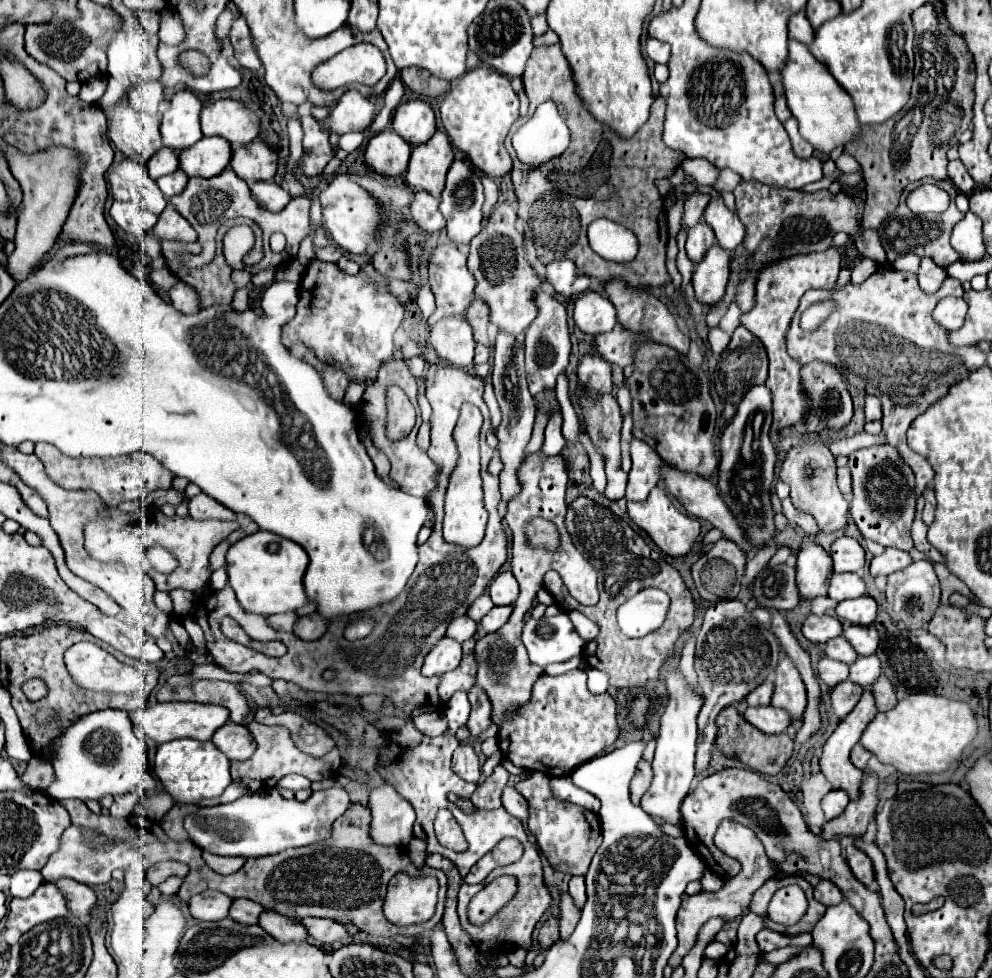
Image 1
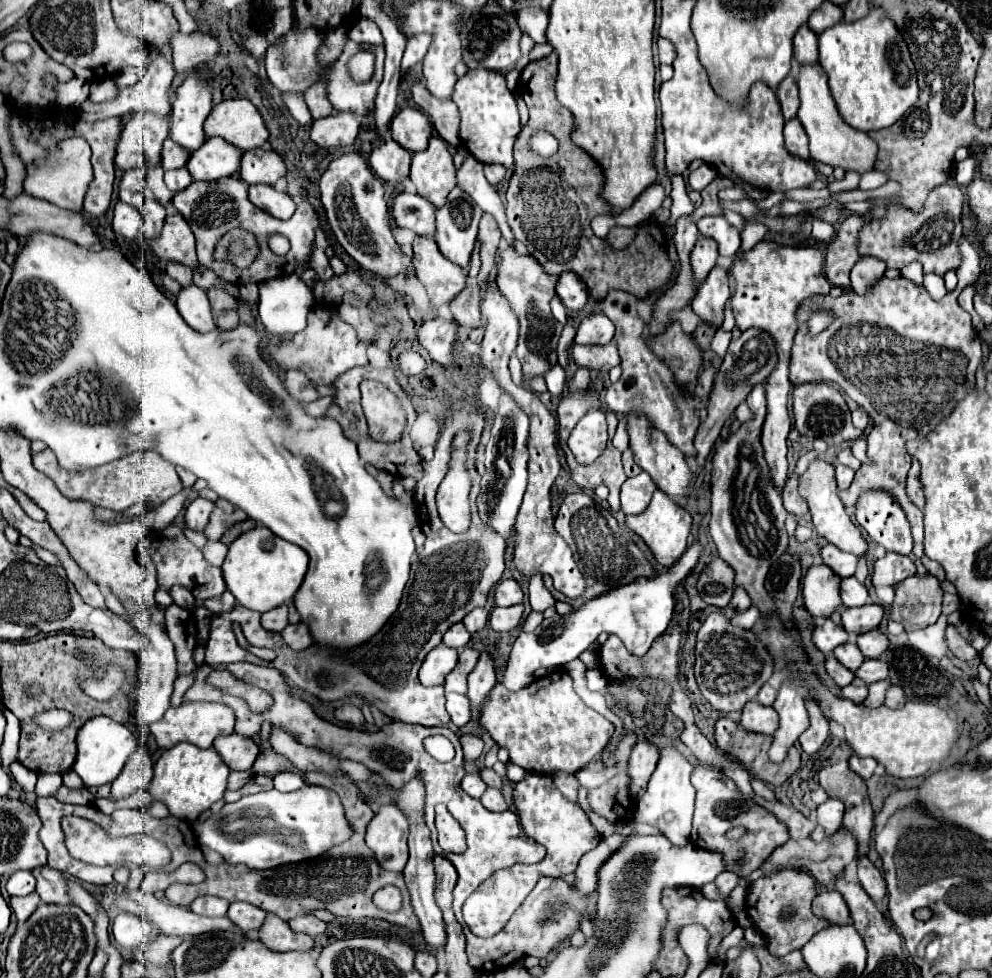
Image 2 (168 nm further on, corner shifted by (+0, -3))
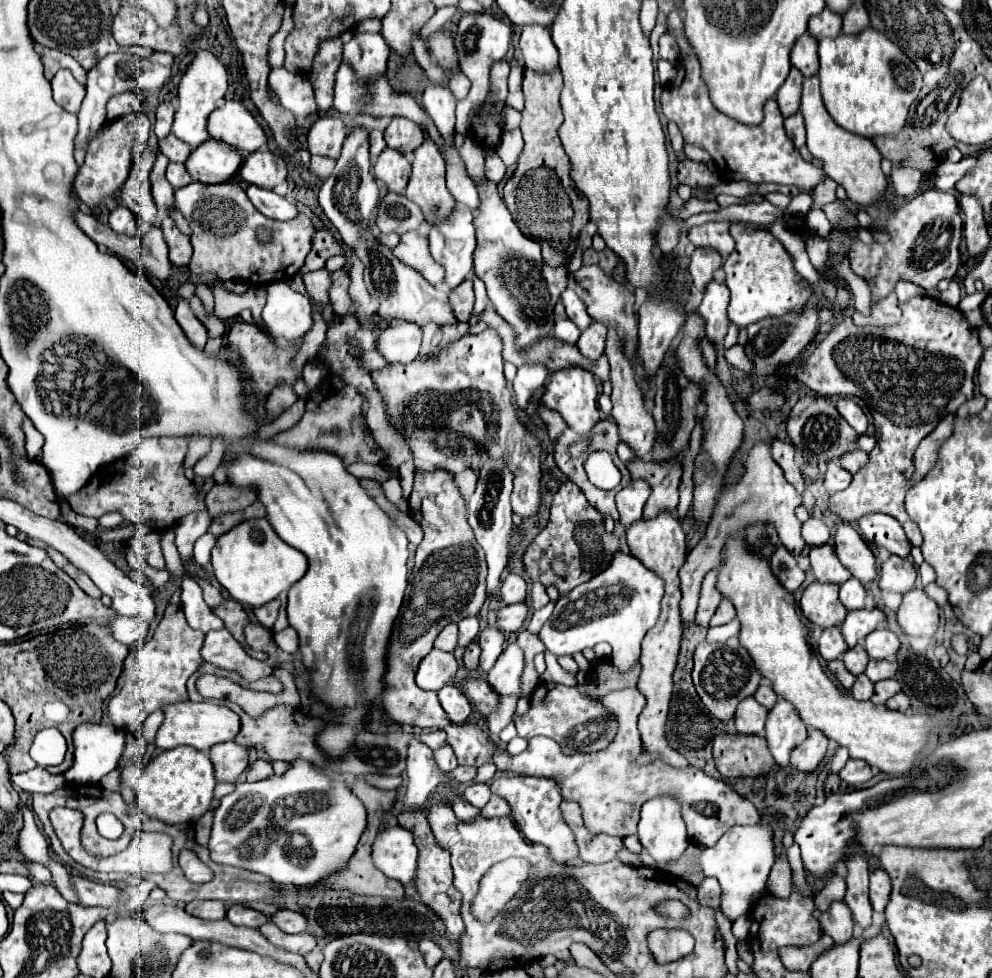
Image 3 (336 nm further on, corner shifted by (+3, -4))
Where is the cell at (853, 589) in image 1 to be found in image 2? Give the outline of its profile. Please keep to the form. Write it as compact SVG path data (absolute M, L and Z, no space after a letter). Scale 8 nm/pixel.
M847 577L841 581L841 601L845 607L859 607L869 601L867 587L859 583L855 577Z

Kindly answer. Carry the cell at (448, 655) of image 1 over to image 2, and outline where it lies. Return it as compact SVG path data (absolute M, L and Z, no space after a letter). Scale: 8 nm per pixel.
M445 645L435 647L433 651L429 651L429 655L425 657L421 669L419 669L419 681L425 687L433 687L433 685L443 685L445 677L453 671L453 667L457 665L457 651Z

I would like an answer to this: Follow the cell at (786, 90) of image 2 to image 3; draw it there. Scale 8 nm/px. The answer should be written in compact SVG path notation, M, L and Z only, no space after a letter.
M792 68L786 82L780 86L778 94L776 94L776 102L780 106L780 112L784 118L792 116L798 112L800 108L800 94L802 94L802 82L804 82L804 76Z

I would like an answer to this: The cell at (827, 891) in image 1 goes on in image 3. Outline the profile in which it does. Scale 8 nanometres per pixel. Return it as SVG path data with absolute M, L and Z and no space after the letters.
M834 902L830 910L820 916L820 926L822 932L828 934L836 944L844 944L854 936L854 918L844 902Z

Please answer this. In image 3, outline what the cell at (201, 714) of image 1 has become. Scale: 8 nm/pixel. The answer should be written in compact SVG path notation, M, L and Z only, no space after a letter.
M180 702L164 706L164 722L156 732L156 746L162 750L170 750L176 746L192 746L196 750L208 752L214 744L234 740L240 732L240 716L226 706L214 702Z

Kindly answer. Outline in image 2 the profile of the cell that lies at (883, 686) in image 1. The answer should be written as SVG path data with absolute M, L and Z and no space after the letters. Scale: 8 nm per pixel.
M891 685L887 695L885 695L885 705L889 709L901 709L905 705L905 695L903 695L903 689L901 687L895 687Z

